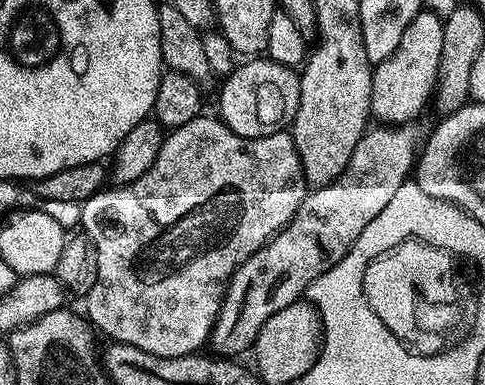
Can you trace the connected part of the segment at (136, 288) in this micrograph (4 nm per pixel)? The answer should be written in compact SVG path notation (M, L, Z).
M202 115L191 119L191 123L183 123L183 127L166 132L163 147L159 147L159 155L146 173L139 175L139 179L135 179L129 185L106 187L82 204L80 228L84 236L93 242L99 267L95 287L91 287L87 295L87 320L98 334L106 333L110 337L110 342L139 347L139 351L147 351L156 357L187 357L196 354L200 350L197 348L204 341L206 344L210 340L213 324L217 321L225 298L225 290L229 288L229 281L235 275L235 271L240 265L247 263L247 259L251 259L255 251L262 249L276 233L284 229L303 203L307 182L303 175L299 151L295 151L292 132L282 131L266 137L240 137L232 133L224 121L213 117Z

